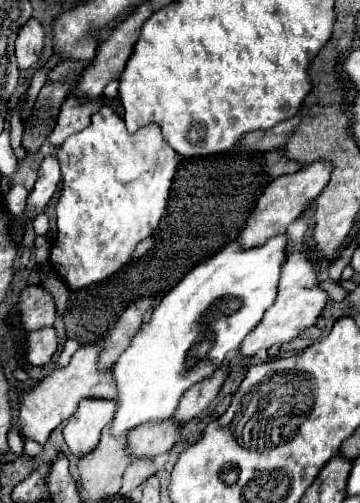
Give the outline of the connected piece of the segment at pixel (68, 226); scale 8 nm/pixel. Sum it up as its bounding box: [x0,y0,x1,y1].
[51,104,178,290]

